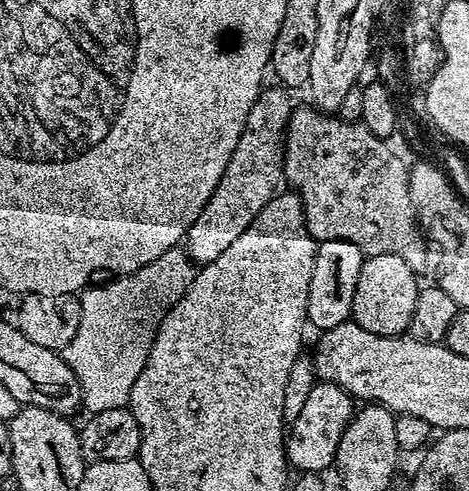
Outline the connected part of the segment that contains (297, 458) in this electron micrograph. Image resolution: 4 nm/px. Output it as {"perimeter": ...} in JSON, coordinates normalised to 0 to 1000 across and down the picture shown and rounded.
{"perimeter":[[[676,776],[661,792],[635,849],[610,878],[610,925],[614,941],[633,961],[691,963],[716,939],[721,898],[755,843],[755,815],[727,788],[710,780]]]}

